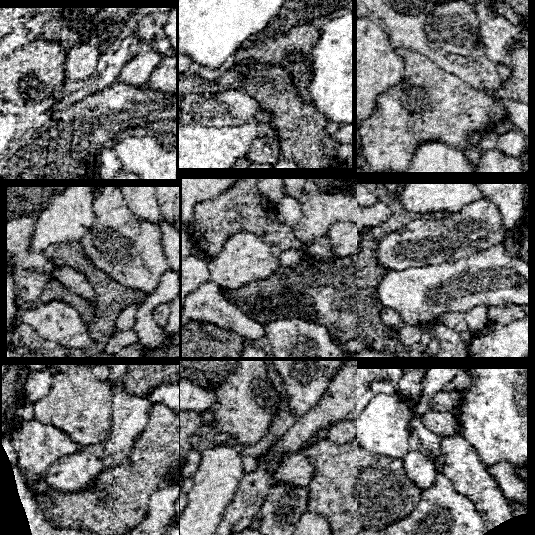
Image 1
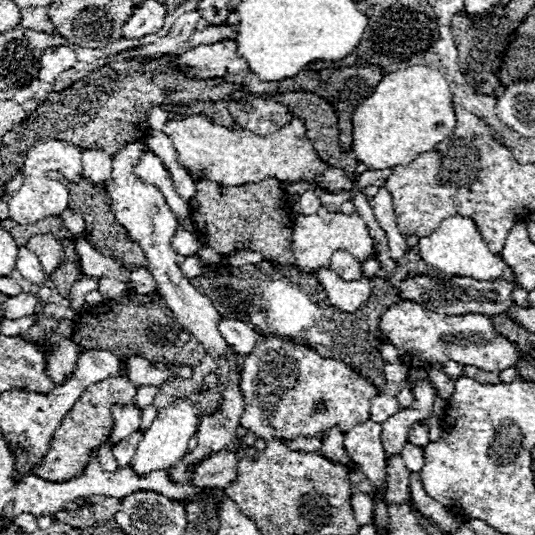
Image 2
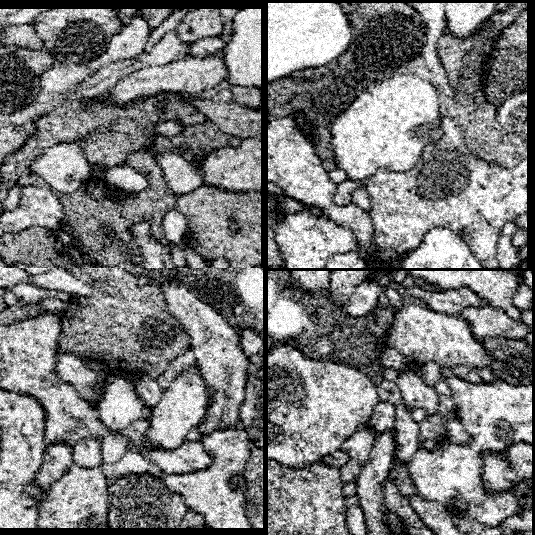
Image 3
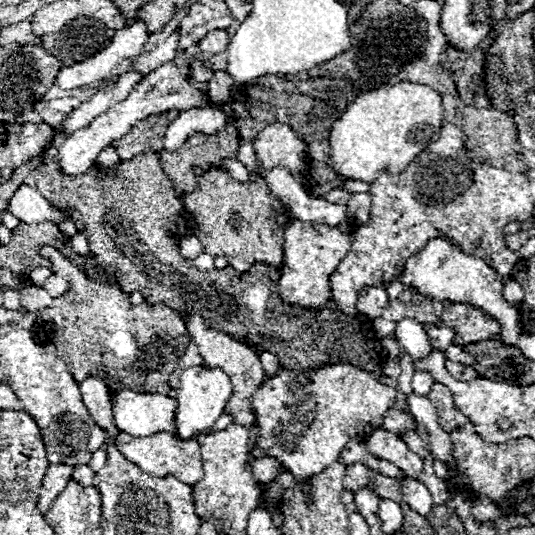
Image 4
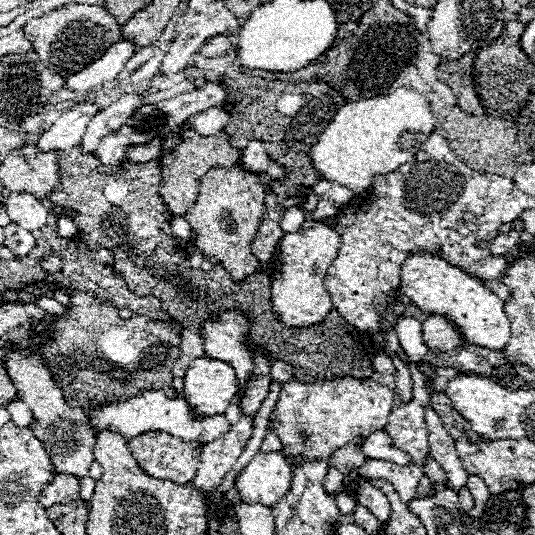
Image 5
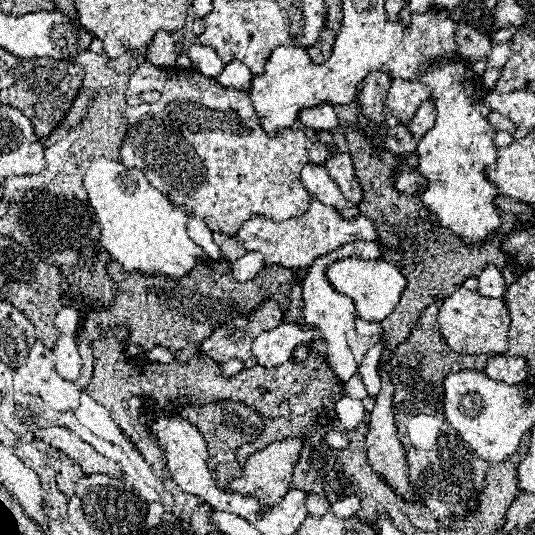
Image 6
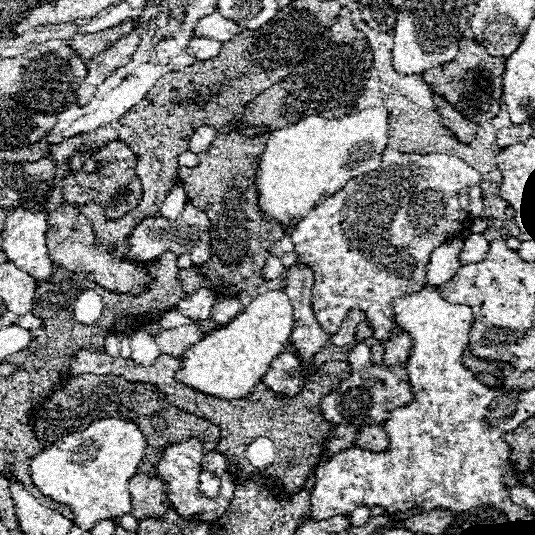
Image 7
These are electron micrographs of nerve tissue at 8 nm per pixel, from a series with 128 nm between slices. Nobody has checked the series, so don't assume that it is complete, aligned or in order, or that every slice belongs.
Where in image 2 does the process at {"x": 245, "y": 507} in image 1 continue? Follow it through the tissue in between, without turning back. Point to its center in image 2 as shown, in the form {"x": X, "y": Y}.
{"x": 215, "y": 433}

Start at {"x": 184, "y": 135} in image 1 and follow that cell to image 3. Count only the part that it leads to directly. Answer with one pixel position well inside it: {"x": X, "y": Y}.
{"x": 280, "y": 156}

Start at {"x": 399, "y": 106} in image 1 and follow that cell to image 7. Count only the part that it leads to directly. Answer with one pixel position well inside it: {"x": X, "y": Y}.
{"x": 370, "y": 244}

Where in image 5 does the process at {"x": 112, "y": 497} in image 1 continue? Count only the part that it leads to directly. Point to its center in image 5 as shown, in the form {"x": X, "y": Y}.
{"x": 64, "y": 486}

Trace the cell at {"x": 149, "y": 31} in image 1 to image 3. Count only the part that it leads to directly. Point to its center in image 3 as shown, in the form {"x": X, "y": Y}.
{"x": 206, "y": 21}

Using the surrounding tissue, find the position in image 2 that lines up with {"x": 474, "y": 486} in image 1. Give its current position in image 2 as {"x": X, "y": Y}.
{"x": 414, "y": 527}

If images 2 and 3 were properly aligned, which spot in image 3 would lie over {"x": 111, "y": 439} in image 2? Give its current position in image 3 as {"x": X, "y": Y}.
{"x": 106, "y": 431}

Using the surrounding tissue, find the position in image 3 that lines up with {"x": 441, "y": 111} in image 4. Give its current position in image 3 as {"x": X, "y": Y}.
{"x": 433, "y": 114}

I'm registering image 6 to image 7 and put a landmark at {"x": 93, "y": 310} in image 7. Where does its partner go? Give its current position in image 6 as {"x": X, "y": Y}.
{"x": 338, "y": 433}

